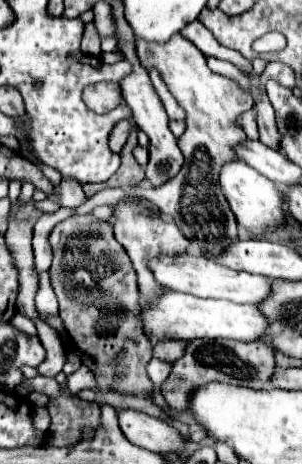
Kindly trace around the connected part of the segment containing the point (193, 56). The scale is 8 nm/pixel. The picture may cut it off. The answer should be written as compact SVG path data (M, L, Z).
M175 33L173 39L169 39L167 43L153 43L153 41L145 41L139 37L137 53L139 53L141 63L147 69L151 67L159 69L167 87L171 89L171 93L175 95L175 99L181 103L181 107L187 113L187 121L185 121L187 129L179 137L179 149L183 151L185 163L175 177L171 177L159 187L101 190L89 198L86 203L77 207L76 215L87 214L104 204L114 205L131 194L157 205L161 213L169 215L177 223L181 233L189 241L193 241L205 255L219 257L237 239L237 221L221 191L219 173L223 165L239 159L235 153L235 145L245 141L247 135L235 121L241 113L253 107L253 99L245 91L241 91L233 79L213 73L207 67L205 55L181 33Z

